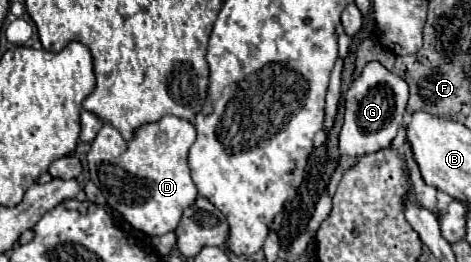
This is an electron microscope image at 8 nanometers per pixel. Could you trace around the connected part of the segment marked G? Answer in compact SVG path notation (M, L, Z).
M377 61L369 63L345 93L345 123L339 133L339 153L361 157L389 147L403 123L407 99L409 89L401 77L387 71Z

